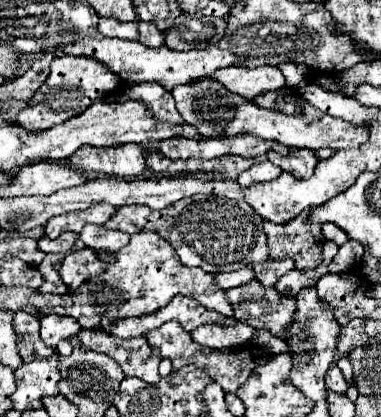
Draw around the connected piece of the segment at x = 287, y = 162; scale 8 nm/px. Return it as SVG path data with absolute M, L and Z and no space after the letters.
M296 149L288 157L284 157L276 151L268 151L266 155L274 165L278 165L282 171L294 175L296 179L308 179L314 173L314 165L318 163L318 155L312 149Z

